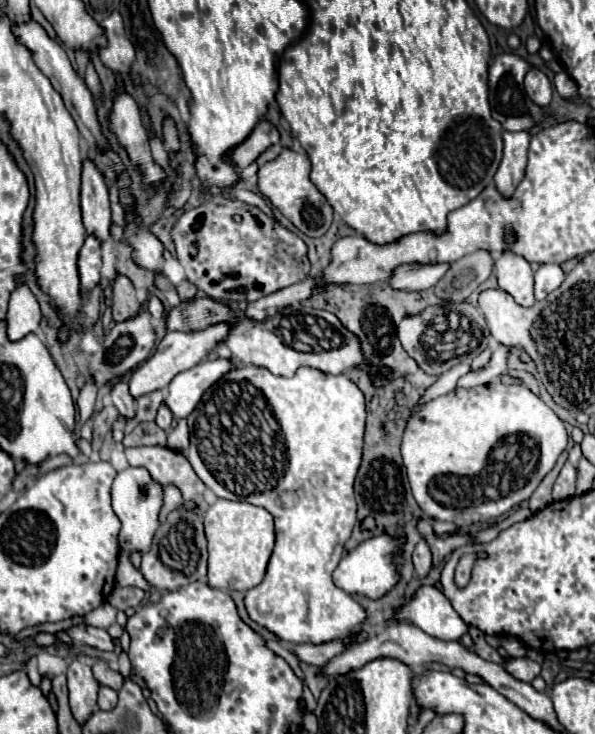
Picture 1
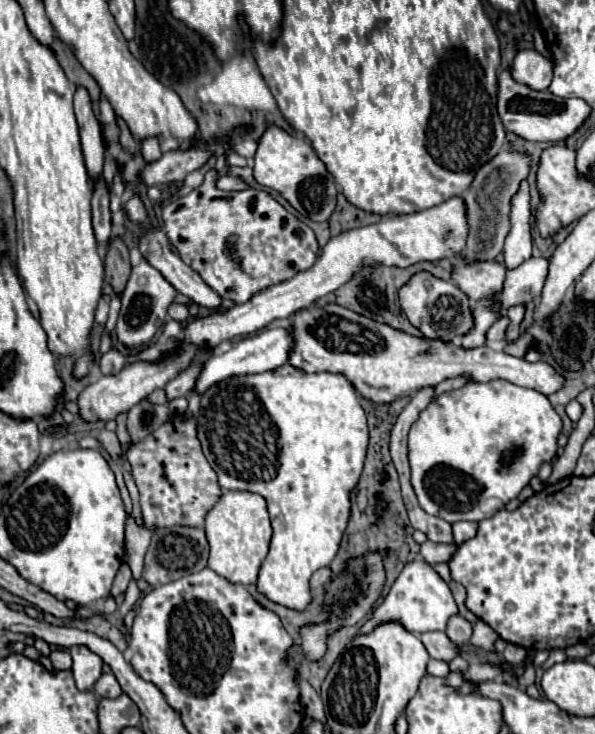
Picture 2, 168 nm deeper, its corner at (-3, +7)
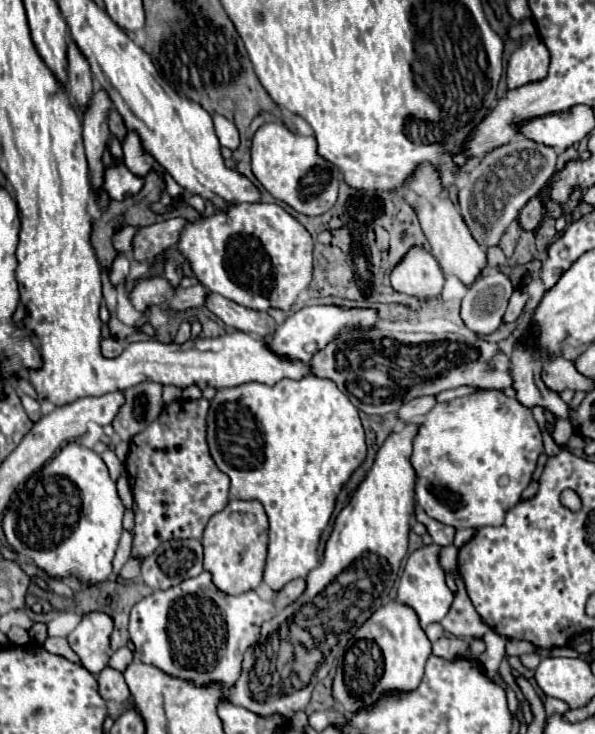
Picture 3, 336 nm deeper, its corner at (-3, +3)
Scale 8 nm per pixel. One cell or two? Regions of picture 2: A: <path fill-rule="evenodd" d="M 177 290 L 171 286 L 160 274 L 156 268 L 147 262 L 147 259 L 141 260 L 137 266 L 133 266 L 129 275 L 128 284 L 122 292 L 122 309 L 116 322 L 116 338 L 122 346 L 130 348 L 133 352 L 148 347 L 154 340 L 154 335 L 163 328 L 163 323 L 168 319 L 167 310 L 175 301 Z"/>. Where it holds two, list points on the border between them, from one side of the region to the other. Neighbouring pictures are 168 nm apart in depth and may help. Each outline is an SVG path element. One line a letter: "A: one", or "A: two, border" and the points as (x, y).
A: one

